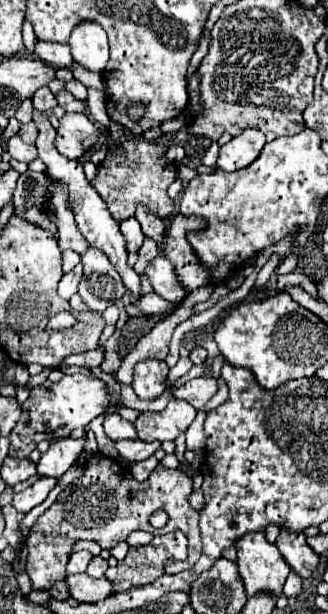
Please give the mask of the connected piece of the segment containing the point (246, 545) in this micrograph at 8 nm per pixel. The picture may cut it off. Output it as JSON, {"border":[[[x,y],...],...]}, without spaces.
{"border":[[[244,535],[236,543],[236,551],[240,577],[248,597],[258,593],[268,593],[272,597],[282,595],[282,585],[290,567],[264,535]]]}

